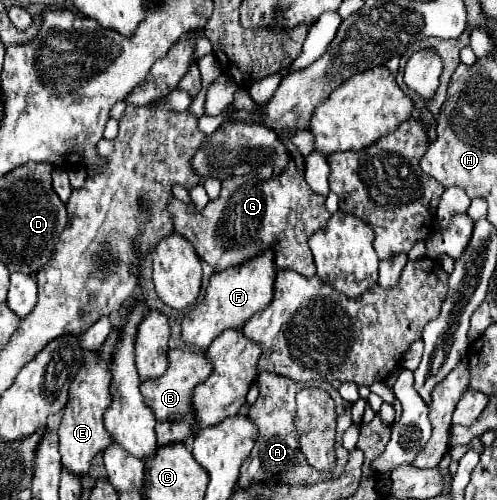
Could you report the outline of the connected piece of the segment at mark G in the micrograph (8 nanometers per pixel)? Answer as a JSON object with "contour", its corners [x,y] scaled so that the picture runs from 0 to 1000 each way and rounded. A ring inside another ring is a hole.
{"contour":[[[581,314],[577,338],[553,358],[525,362],[505,350],[485,350],[453,358],[445,370],[441,398],[416,406],[408,422],[396,422],[388,406],[372,410],[356,398],[340,406],[352,462],[388,486],[396,510],[421,526],[429,542],[485,530],[549,494],[553,530],[561,538],[590,538],[614,554],[634,550],[634,526],[618,482],[638,458],[658,450],[666,430],[654,418],[654,394],[630,386],[590,314]]]}

